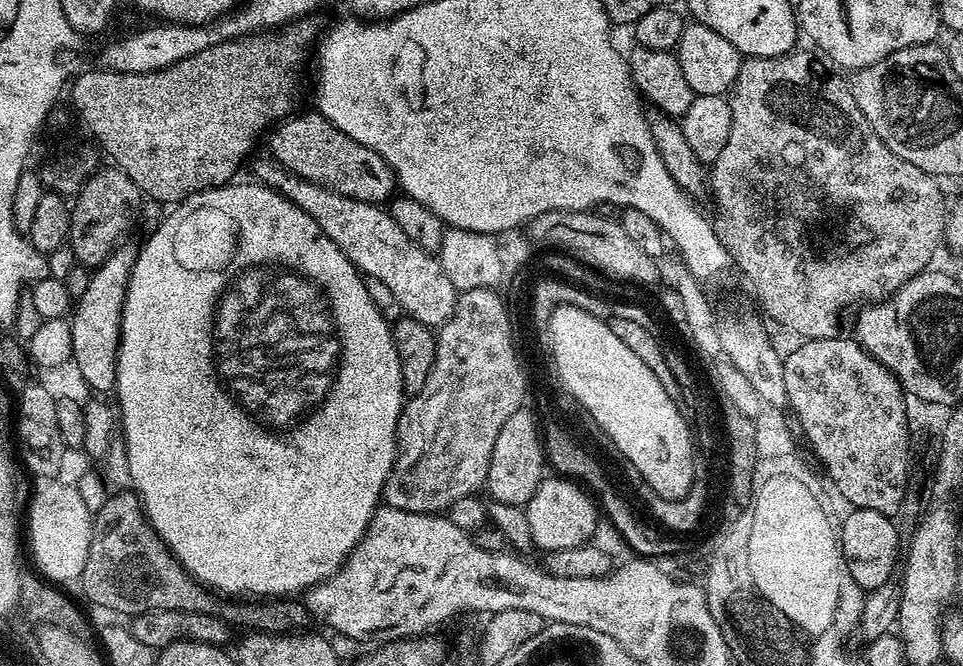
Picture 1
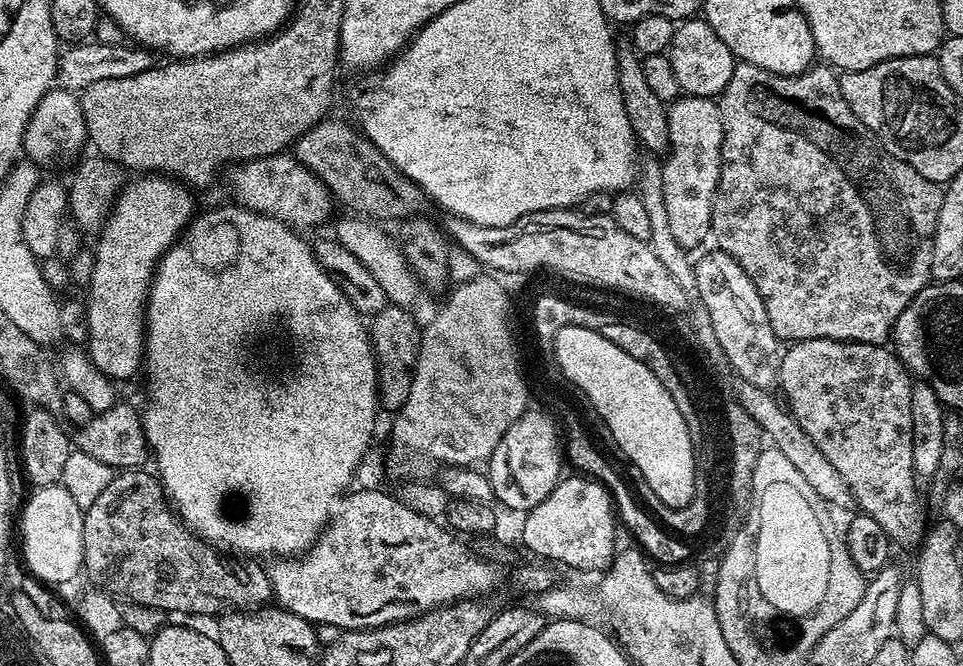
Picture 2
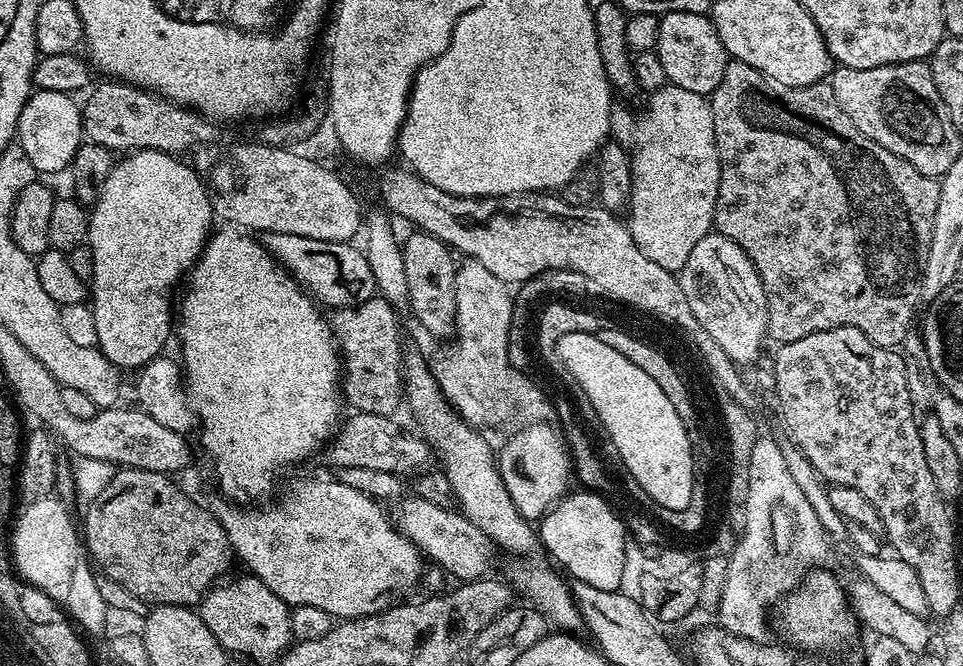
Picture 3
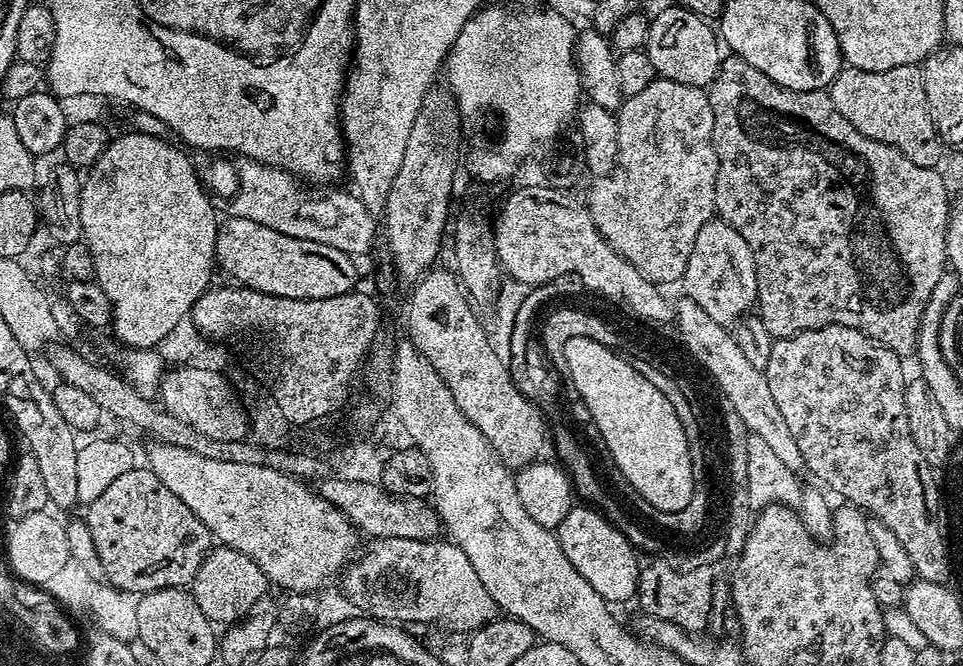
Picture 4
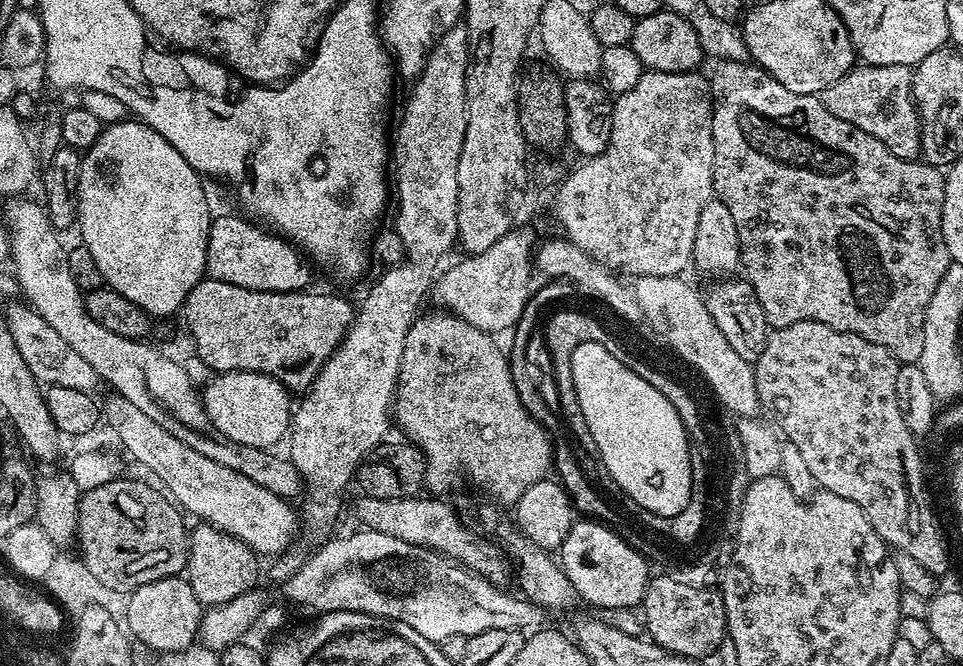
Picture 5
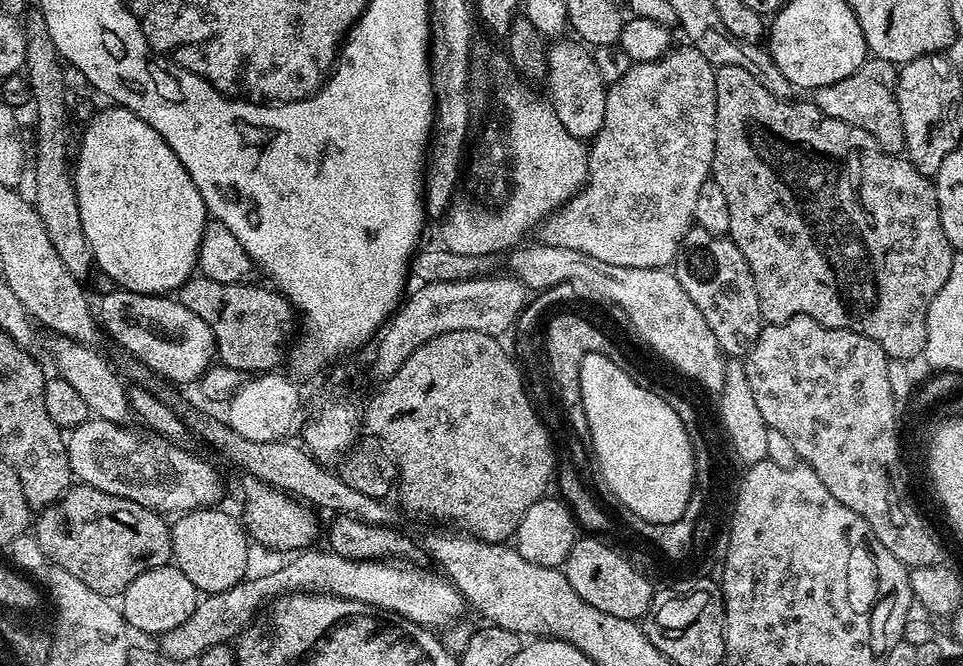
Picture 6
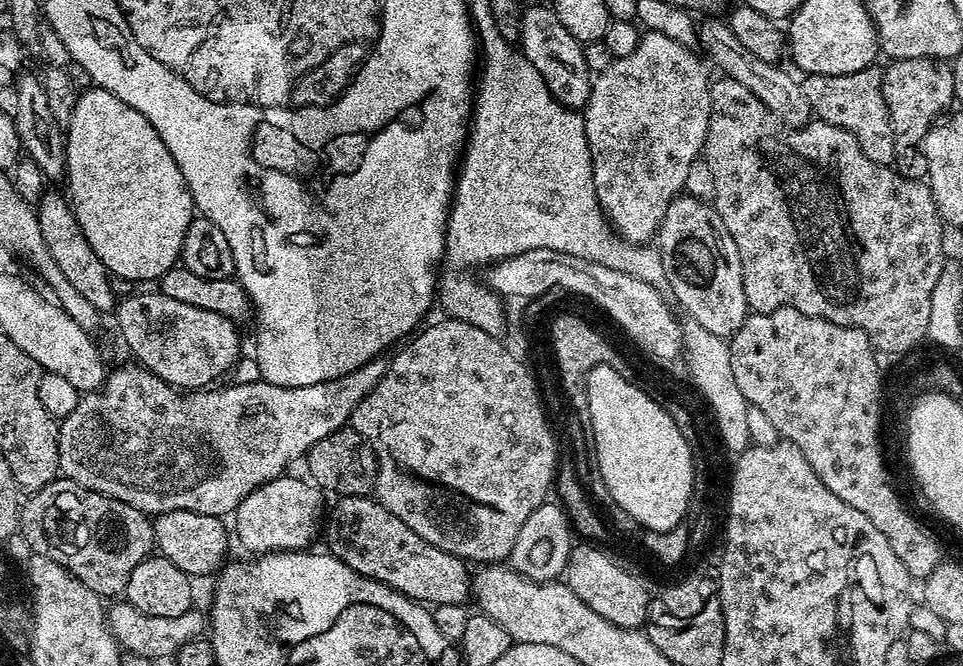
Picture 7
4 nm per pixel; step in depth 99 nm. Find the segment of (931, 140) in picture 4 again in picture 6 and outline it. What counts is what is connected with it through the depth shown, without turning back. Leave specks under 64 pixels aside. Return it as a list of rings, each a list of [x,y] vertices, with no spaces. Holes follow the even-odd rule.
[[[869,58],[865,60],[854,74],[834,82],[830,86],[815,89],[814,102],[822,114],[830,118],[838,118],[838,122],[850,122],[850,126],[858,126],[866,130],[880,143],[885,152],[900,154],[904,152],[904,131],[902,130],[902,114],[896,101],[897,65],[889,60]]]

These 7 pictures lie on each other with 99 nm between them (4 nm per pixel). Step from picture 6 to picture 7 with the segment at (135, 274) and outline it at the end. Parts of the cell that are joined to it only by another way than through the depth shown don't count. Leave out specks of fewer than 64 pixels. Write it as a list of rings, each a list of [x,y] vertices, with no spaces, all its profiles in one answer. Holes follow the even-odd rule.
[[[88,86],[76,98],[73,117],[66,129],[64,152],[67,160],[66,195],[86,234],[86,242],[102,258],[113,276],[121,276],[133,282],[139,280],[159,281],[166,270],[177,267],[182,242],[194,215],[192,195],[174,162],[174,154],[166,150],[166,142],[158,138],[158,130],[146,122],[134,106],[126,106],[122,98],[110,94],[110,90]]]

